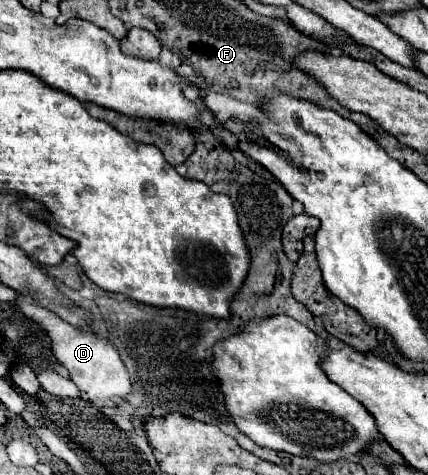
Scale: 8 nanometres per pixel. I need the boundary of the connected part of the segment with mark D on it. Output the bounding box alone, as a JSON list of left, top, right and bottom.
[16,296,132,406]

